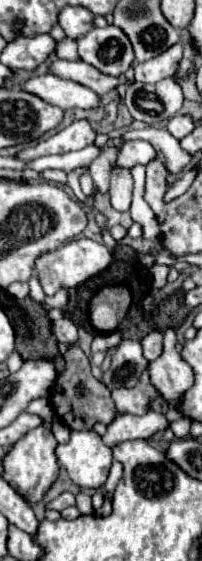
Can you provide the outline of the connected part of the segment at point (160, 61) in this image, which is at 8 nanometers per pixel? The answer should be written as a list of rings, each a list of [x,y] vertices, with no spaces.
[[[179,43],[171,49],[167,49],[163,55],[157,55],[155,59],[149,59],[145,63],[137,63],[135,65],[135,81],[157,83],[165,77],[173,77],[181,57],[183,57],[183,45]]]

